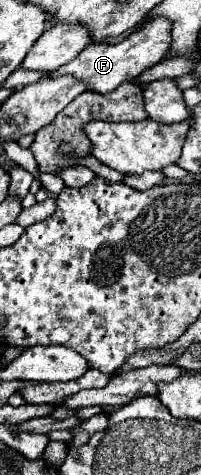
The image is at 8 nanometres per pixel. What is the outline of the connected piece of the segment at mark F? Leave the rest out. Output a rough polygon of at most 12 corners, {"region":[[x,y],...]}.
{"region":[[170,20],[120,44],[86,46],[46,78],[72,76],[110,94],[166,56]]}

